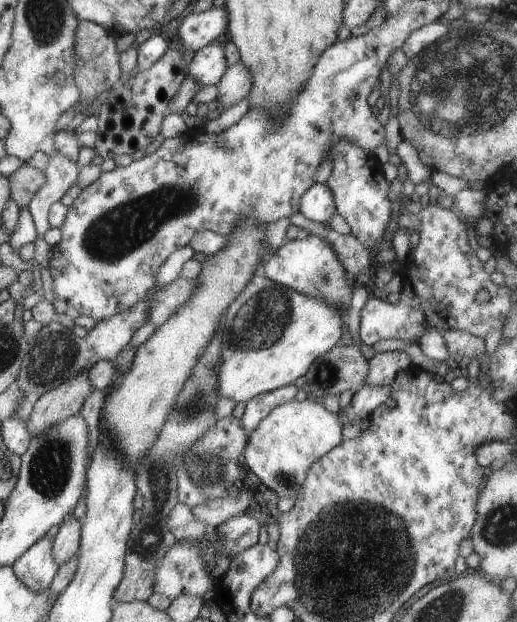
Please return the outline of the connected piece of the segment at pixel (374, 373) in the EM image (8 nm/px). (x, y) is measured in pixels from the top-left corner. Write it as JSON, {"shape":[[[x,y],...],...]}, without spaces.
{"shape":[[[400,350],[375,353],[367,362],[367,374],[363,378],[365,386],[391,386],[396,372],[411,365],[409,356]]]}

